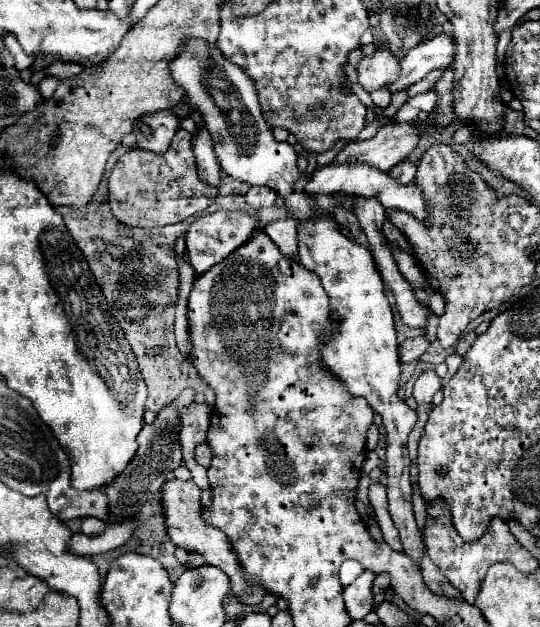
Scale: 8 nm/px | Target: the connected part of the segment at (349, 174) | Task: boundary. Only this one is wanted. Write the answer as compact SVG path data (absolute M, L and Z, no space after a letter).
M328 164L328 166L324 166L324 168L320 168L312 174L312 178L310 178L310 182L306 184L304 190L312 192L312 194L332 194L332 192L342 190L342 192L350 192L350 194L356 194L356 196L376 196L382 202L384 208L398 208L398 210L414 214L420 220L426 218L426 204L422 200L422 192L414 184L402 186L400 182L392 180L386 172L380 172L380 170L370 168L366 164L360 164L360 166Z

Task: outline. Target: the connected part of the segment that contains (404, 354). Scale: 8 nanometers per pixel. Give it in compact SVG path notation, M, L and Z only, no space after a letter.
M426 336L408 338L400 346L400 362L414 362L414 360L418 360L428 350L428 344L430 342L426 340Z

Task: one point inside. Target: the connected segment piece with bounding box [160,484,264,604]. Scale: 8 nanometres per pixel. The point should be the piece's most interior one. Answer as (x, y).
(185, 528)

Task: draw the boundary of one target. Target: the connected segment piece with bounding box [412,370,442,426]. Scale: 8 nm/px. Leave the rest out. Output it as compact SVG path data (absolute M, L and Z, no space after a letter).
M426 370L418 376L416 384L414 384L414 392L412 396L418 402L418 424L424 426L430 414L430 404L432 404L432 396L442 388L442 382L438 378L438 374L434 370Z

